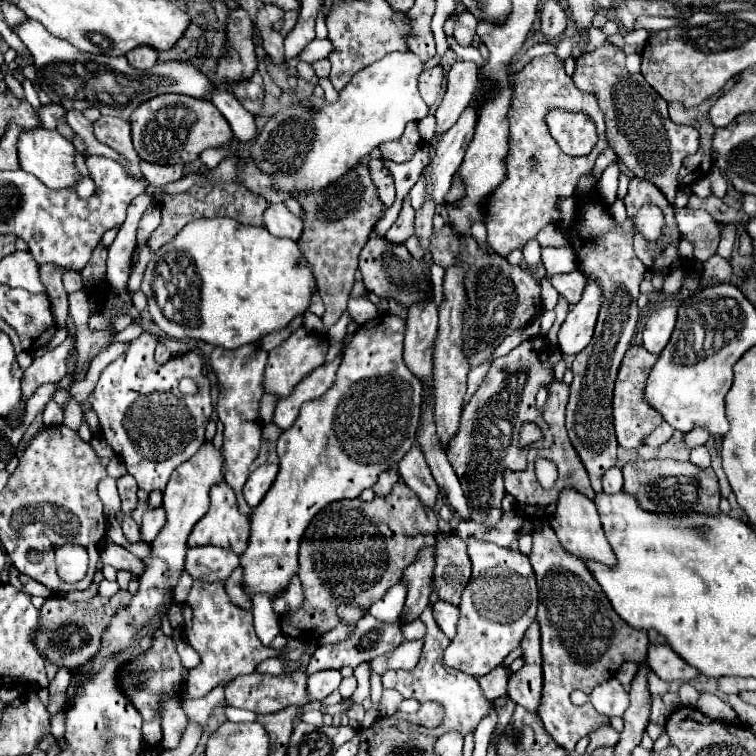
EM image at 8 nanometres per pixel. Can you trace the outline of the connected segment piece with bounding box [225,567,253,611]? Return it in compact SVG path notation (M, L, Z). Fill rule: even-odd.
M237 567L237 569L227 577L227 581L225 581L225 589L227 589L231 601L233 601L237 607L247 609L247 611L253 609L251 597L249 597L249 593L247 593L245 585L243 585L243 569L241 569L241 567Z

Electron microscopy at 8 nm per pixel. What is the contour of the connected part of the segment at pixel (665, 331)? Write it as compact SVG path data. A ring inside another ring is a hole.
M663 307L663 309L657 309L645 329L643 329L643 345L647 351L651 353L661 353L665 349L665 345L669 343L671 339L671 333L675 329L675 323L677 323L677 307Z

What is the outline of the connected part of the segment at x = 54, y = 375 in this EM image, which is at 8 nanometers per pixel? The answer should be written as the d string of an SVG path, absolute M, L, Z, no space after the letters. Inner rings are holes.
M67 335L67 339L61 345L47 351L43 357L33 359L31 367L27 369L27 373L23 375L23 381L21 381L21 393L23 393L21 401L23 403L27 403L27 399L35 393L35 389L39 385L55 383L65 377L65 373L67 373L65 359L73 347L75 347L75 337Z

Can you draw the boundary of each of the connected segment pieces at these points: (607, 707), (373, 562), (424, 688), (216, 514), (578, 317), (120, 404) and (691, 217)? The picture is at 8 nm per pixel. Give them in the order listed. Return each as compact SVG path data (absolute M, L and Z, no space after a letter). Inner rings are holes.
M615 677L597 685L593 693L589 695L574 690L571 694L571 701L576 706L591 703L601 715L607 715L607 717L621 717L629 707L629 695Z
M395 483L389 495L375 497L369 503L361 499L343 499L329 503L311 519L301 539L297 575L303 585L305 601L299 609L281 615L283 635L299 641L317 641L317 637L337 627L339 623L337 607L341 603L369 609L377 599L381 599L387 593L387 589L399 583L403 569L417 559L417 553L425 545L435 545L435 537L437 537L437 515L431 509L425 509L417 495L405 483Z
M429 607L421 613L419 619L425 623L427 633L425 633L425 639L423 639L423 653L421 653L417 667L409 669L409 671L389 669L383 675L383 687L385 689L397 689L405 699L413 697L413 699L419 699L421 703L425 703L425 701L441 703L445 707L445 717L443 717L443 723L435 729L435 733L433 733L435 737L441 737L447 731L459 731L461 735L467 735L469 731L477 729L481 717L489 711L491 705L483 697L481 687L479 687L479 683L475 681L473 675L467 675L467 673L461 673L461 671L459 671L459 675L453 675L443 667L443 649L449 645L449 639L437 629L437 623L433 621Z
M223 481L211 489L211 507L203 519L193 527L187 545L219 545L229 547L235 553L243 553L249 539L249 517L237 509L235 493Z
M587 279L581 301L571 307L559 331L559 349L563 355L567 353L577 355L589 345L601 303L603 303L603 291L599 283L595 279Z
M143 333L135 339L127 353L103 369L91 397L105 441L121 457L139 489L147 493L163 491L173 469L201 447L205 441L205 425L213 413L211 383L205 375L201 355L189 351L161 365L153 357L155 345L153 333ZM183 377L197 383L195 395L183 395L179 391Z
M677 209L675 211L675 221L679 225L679 231L683 233L685 239L693 241L695 247L695 259L701 263L707 261L711 255L715 255L717 245L719 245L719 229L713 221L713 217L699 209Z

